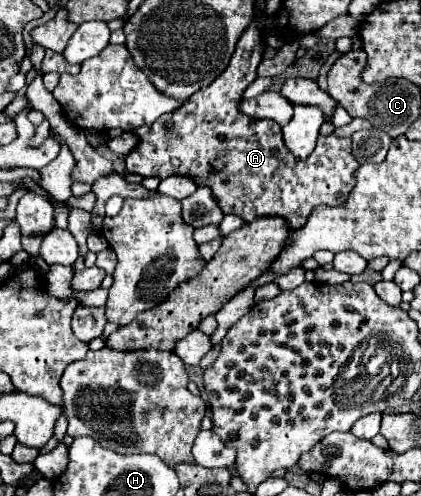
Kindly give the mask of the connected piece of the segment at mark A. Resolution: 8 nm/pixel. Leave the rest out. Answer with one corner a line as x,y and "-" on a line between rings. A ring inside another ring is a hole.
253,21
253,23
245,29
245,33
241,35
241,39
237,41
237,49
235,49
235,53
233,53
233,57
231,57
231,61
229,61
229,67
227,67
207,89
199,89
199,93
195,93
195,95
189,99
189,103
183,103
179,109
175,109
175,111
171,111
171,113
165,113
165,115
159,117
159,121
155,121
151,127
145,127
145,125
143,125
143,127
135,129
135,133
139,135
139,145
133,149
133,153
129,153
129,155
125,157
125,163
127,163
127,171
129,171
129,173
137,173
137,175
141,175
141,177
159,177
159,179
165,179
165,177
169,177
169,175
189,175
189,177
193,177
199,185
209,185
209,187
211,187
213,197
215,197
215,201
219,203
219,207
223,209
223,213
239,215
243,221
253,221
255,217
267,217
267,215
271,215
271,217
281,215
281,217
285,217
285,219
289,221
289,227
297,229
297,227
301,227
301,225
307,221
309,213
311,213
317,205
323,205
323,203
325,203
325,205
331,205
331,207
333,207
333,205
341,205
341,203
347,199
349,191
353,189
353,171
359,167
359,163
351,157
351,139
339,139
339,137
335,137
335,135
319,137
317,147
315,147
315,151
311,153
311,157
307,157
307,161
295,161
295,157
291,157
291,153
287,153
287,149
285,149
285,145
283,145
283,137
281,137
281,127
275,125
275,121
269,119
256,119
256,121
253,121
252,118
239,111
239,103
241,103
243,91
245,91
247,85
257,77
255,71
257,71
257,65
261,63
263,43
265,43
263,31
259,29
257,21

